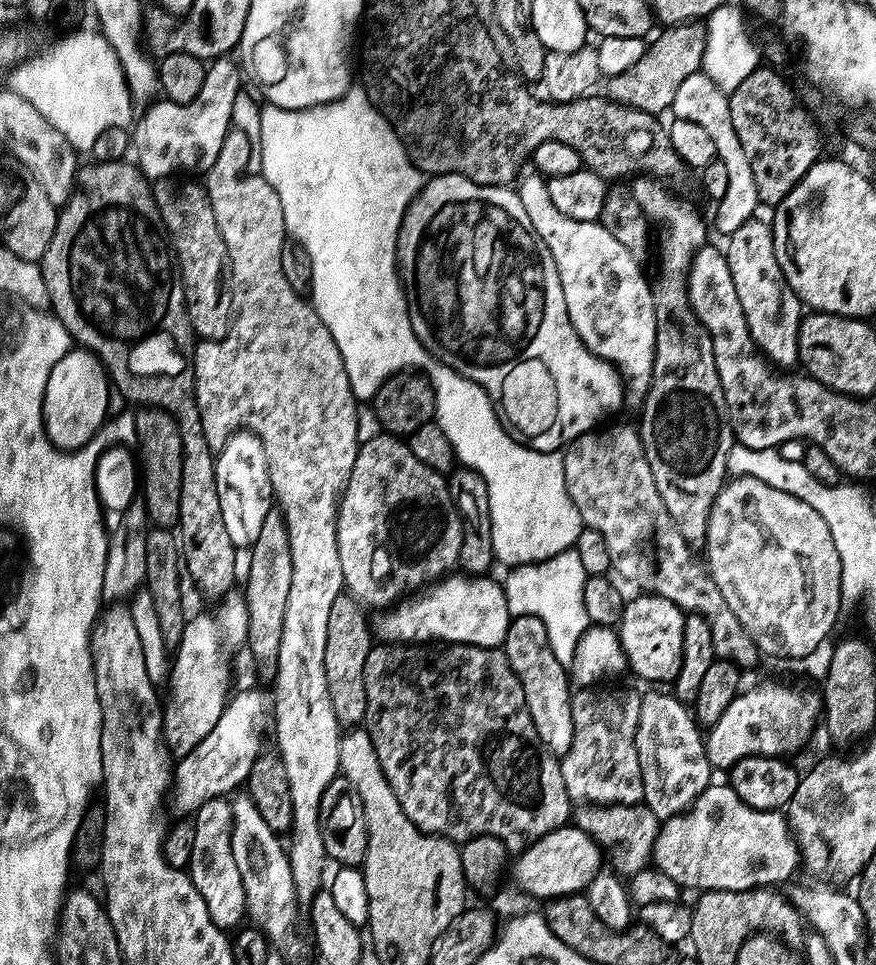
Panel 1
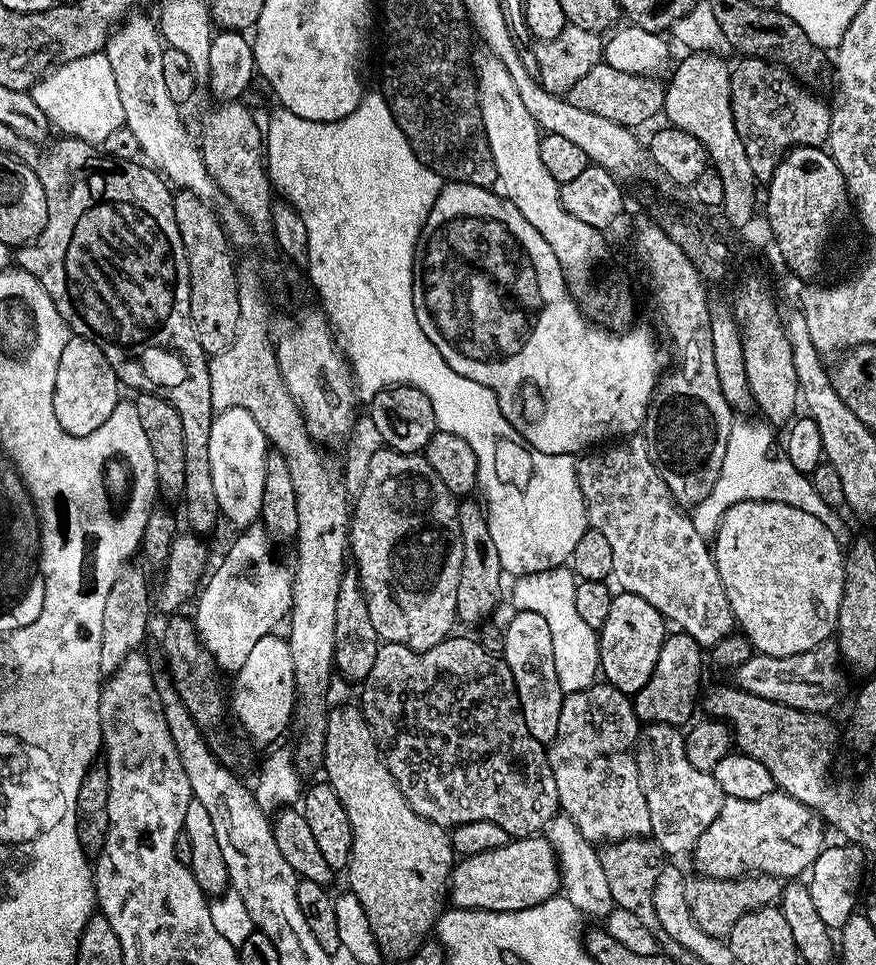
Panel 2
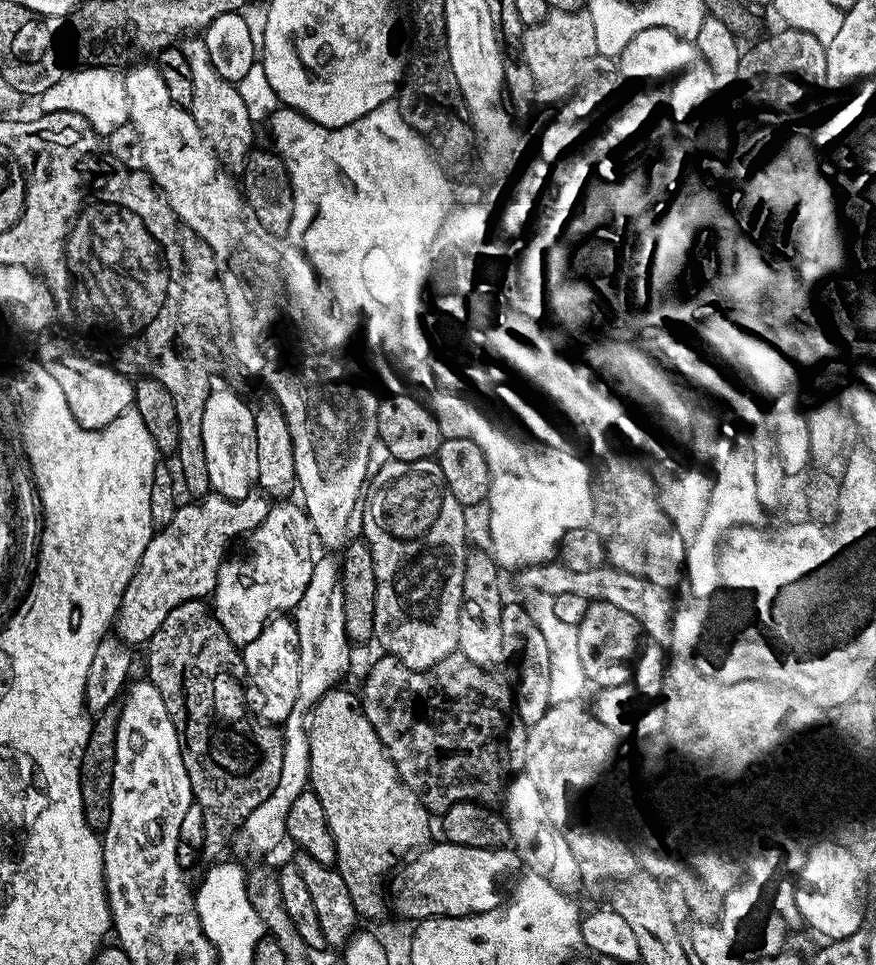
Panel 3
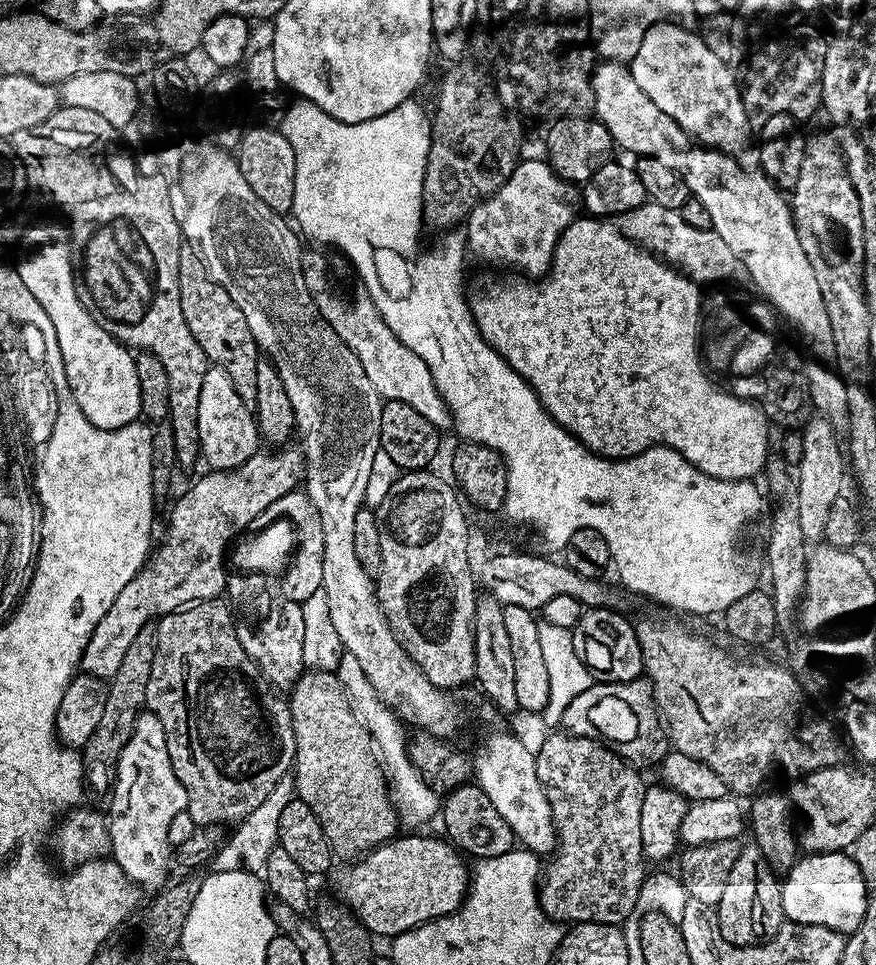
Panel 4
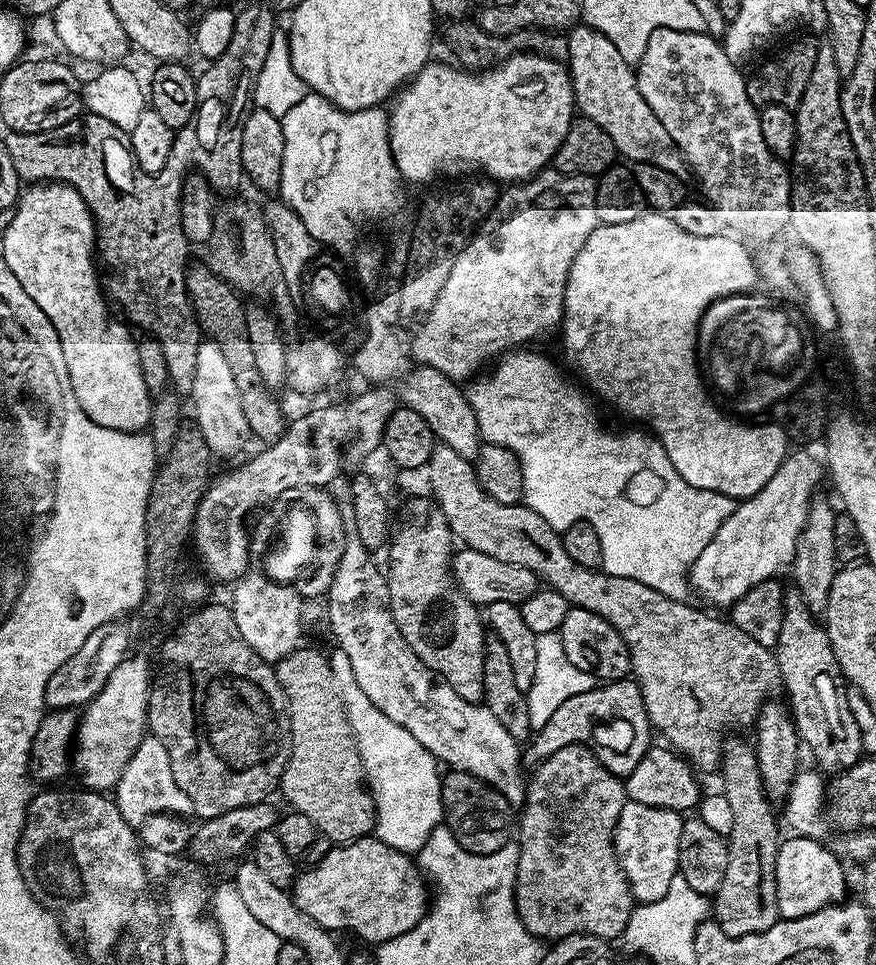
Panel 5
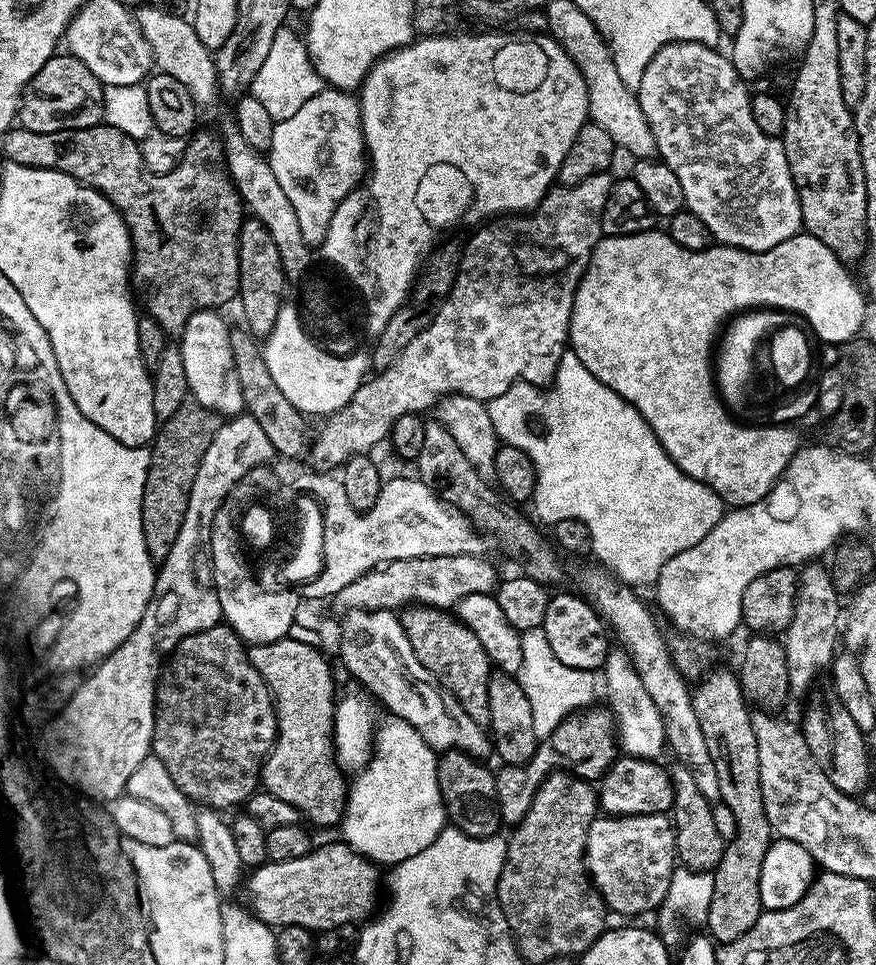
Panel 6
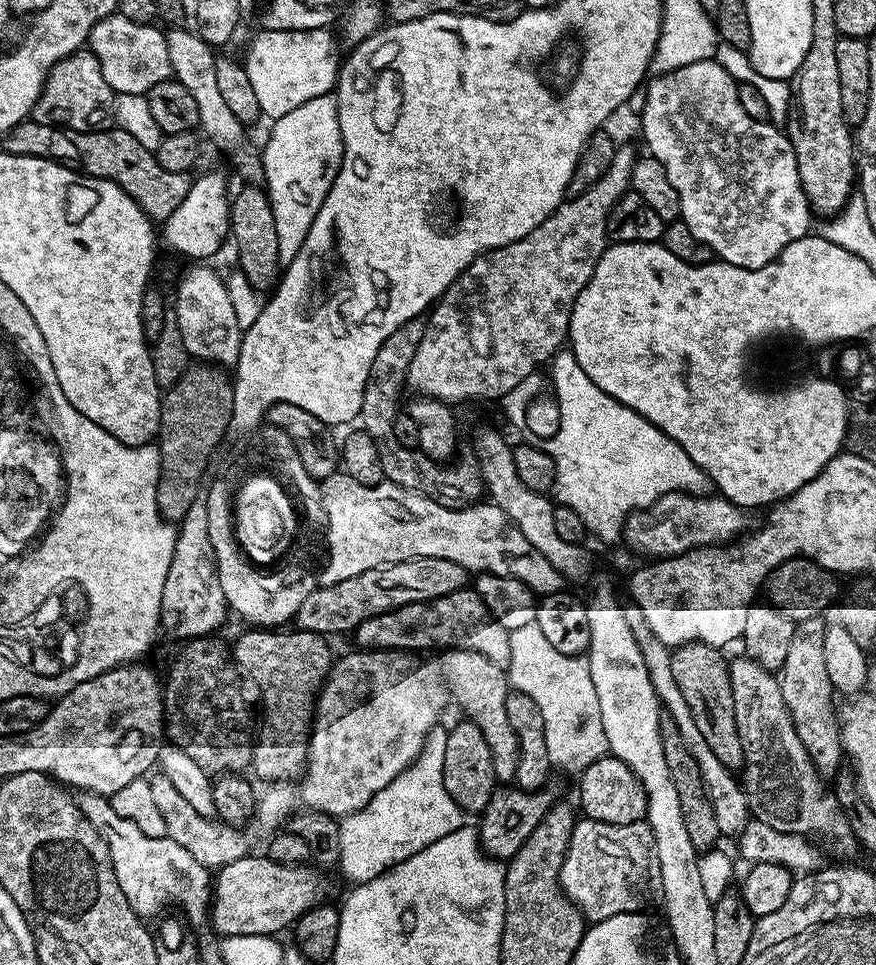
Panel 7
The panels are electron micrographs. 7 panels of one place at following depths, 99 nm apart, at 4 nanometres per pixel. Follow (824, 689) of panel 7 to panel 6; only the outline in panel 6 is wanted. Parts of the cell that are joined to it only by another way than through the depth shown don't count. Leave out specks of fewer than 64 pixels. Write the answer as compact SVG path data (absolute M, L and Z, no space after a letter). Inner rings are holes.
M809 562L799 569L794 618L790 618L790 626L782 633L782 645L789 670L789 686L793 697L802 695L815 682L816 675L831 665L832 658L838 651L838 637L842 632L840 600L841 593L837 592L831 571L825 565L823 568L820 562Z

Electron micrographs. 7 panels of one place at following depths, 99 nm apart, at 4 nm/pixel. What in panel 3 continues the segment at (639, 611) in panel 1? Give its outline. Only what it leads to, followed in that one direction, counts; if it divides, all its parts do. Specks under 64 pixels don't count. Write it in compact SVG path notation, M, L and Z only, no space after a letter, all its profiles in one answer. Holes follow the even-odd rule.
M610 602L589 603L586 618L578 625L578 638L586 674L597 689L632 683L634 665L642 652L642 633L639 622L626 610L610 606Z

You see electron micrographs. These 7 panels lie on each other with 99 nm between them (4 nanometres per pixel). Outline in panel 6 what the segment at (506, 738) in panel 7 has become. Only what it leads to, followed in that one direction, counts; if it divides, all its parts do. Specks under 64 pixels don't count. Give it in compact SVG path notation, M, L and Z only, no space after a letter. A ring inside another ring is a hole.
M409 606L403 609L400 621L406 630L406 638L410 638L410 646L414 646L414 654L418 658L418 662L422 662L422 666L426 666L428 675L435 678L440 687L447 690L460 703L462 710L466 710L466 714L470 714L470 718L474 718L474 722L485 726L491 725L490 678L494 665L488 659L484 644L478 642L478 638L474 636L474 630L467 628L451 611L429 606Z

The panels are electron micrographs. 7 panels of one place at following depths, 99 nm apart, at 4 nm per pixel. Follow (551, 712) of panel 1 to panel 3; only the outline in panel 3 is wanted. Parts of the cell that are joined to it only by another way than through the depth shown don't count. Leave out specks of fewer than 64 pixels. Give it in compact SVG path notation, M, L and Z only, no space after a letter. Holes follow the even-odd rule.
M505 603L502 610L502 646L510 660L516 663L516 713L524 719L525 725L538 726L543 722L548 709L553 707L550 698L550 650L546 647L546 637L542 630L534 626L534 618L530 618L523 603Z

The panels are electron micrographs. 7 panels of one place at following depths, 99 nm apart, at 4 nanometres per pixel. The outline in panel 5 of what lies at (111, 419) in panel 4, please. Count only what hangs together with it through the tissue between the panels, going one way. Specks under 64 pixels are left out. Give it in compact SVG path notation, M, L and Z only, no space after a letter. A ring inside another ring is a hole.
M36 182L29 188L2 233L6 264L57 331L78 406L103 428L145 431L154 400L142 380L137 341L128 333L129 325L108 316L110 304L98 279L94 252L92 256L98 233L88 203L69 184Z

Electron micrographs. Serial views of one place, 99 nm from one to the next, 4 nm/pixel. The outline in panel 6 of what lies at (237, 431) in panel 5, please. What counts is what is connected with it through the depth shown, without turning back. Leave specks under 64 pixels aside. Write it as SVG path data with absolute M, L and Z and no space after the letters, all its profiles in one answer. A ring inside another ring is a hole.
M201 310L188 319L179 335L178 347L182 354L182 366L186 366L188 391L197 404L206 406L221 418L231 418L245 411L242 398L242 382L238 382L238 370L234 364L234 350L230 348L233 329L216 310Z

